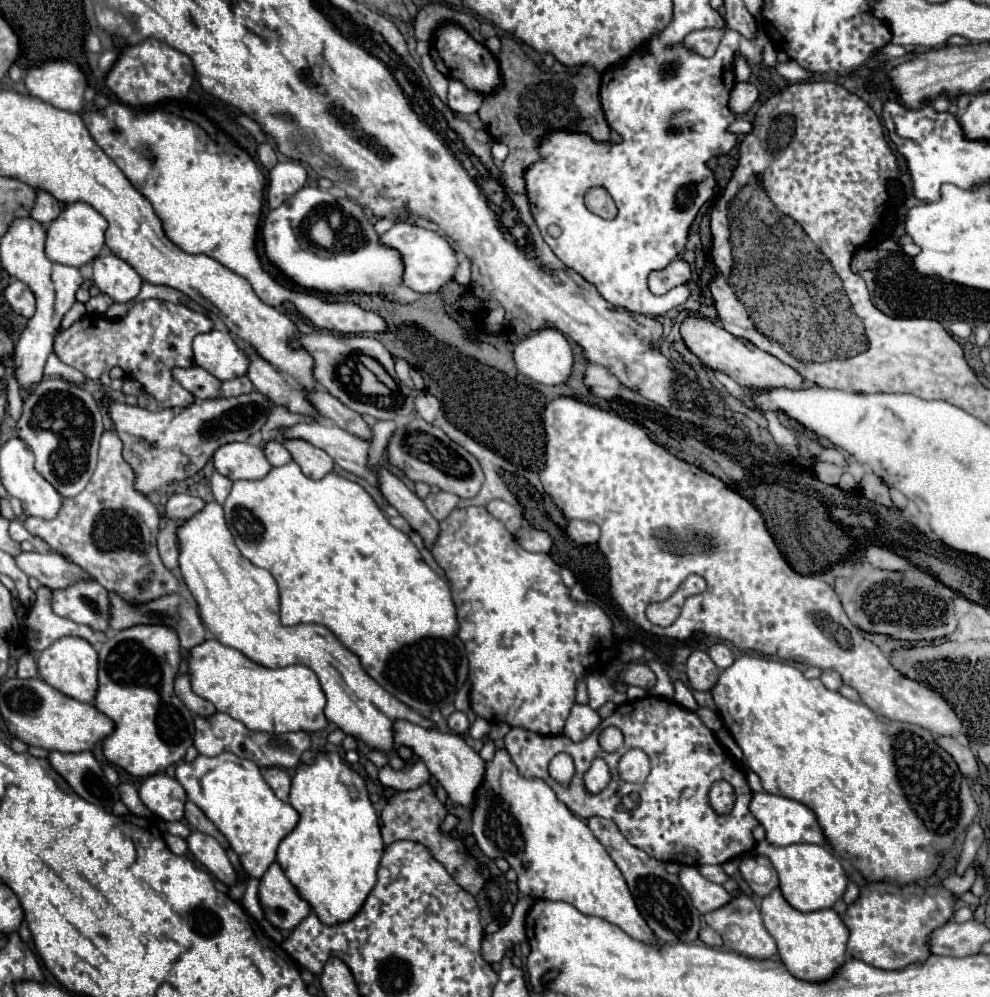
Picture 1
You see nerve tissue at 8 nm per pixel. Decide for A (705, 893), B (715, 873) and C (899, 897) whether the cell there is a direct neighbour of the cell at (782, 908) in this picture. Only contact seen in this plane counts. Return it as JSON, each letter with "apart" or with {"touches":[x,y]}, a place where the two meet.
{"A":"apart","B":"apart","C":{"touches":[848,935]}}

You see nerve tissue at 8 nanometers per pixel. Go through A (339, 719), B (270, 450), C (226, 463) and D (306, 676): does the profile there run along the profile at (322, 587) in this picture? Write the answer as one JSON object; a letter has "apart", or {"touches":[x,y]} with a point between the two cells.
{"A":{"touches":[314,623]},"B":{"touches":[281,464]},"C":{"touches":[255,478]},"D":"apart"}

